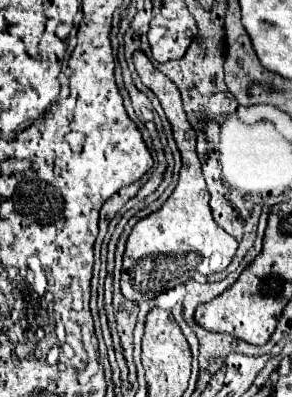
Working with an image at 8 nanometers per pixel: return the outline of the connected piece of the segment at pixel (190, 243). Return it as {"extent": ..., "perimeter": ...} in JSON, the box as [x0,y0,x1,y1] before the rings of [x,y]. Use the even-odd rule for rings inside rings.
{"extent":[121,50,237,302],"perimeter":[[[141,50],[133,54],[133,64],[141,82],[159,98],[165,116],[173,128],[173,138],[183,160],[179,182],[173,194],[157,212],[151,212],[143,220],[139,220],[127,238],[123,254],[121,292],[127,300],[139,302],[141,298],[155,298],[161,292],[187,282],[189,278],[193,278],[195,272],[205,276],[223,272],[235,256],[237,240],[213,222],[209,208],[209,192],[201,174],[199,158],[195,154],[195,130],[187,122],[177,86],[165,74],[161,74]]]}

